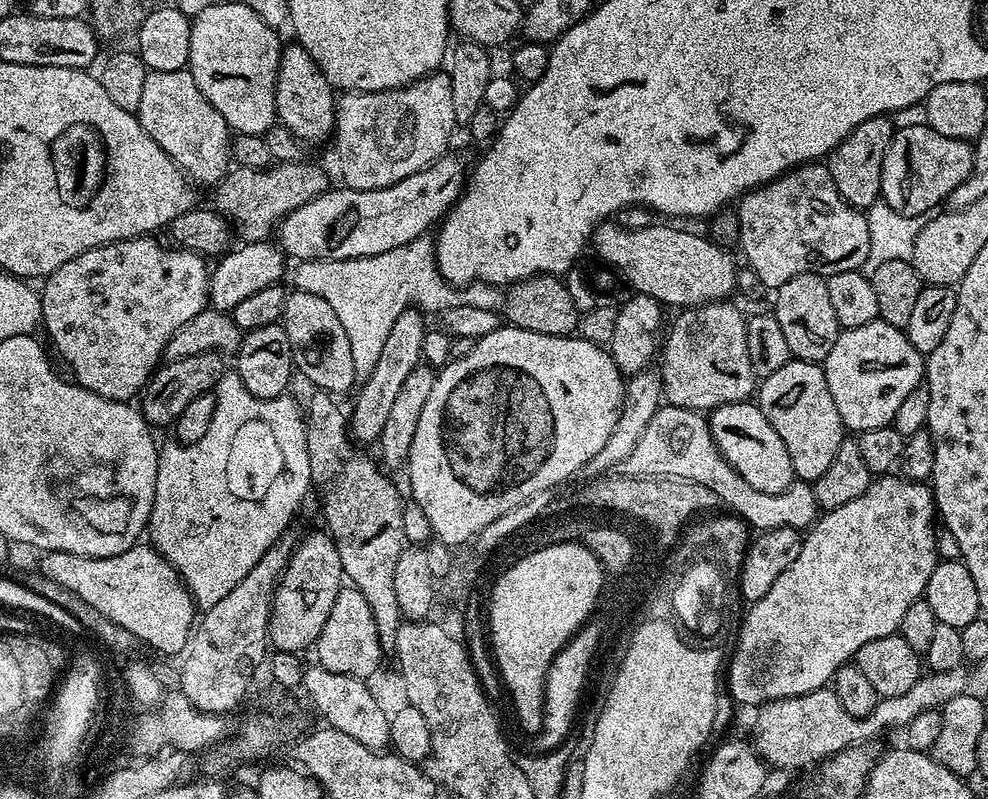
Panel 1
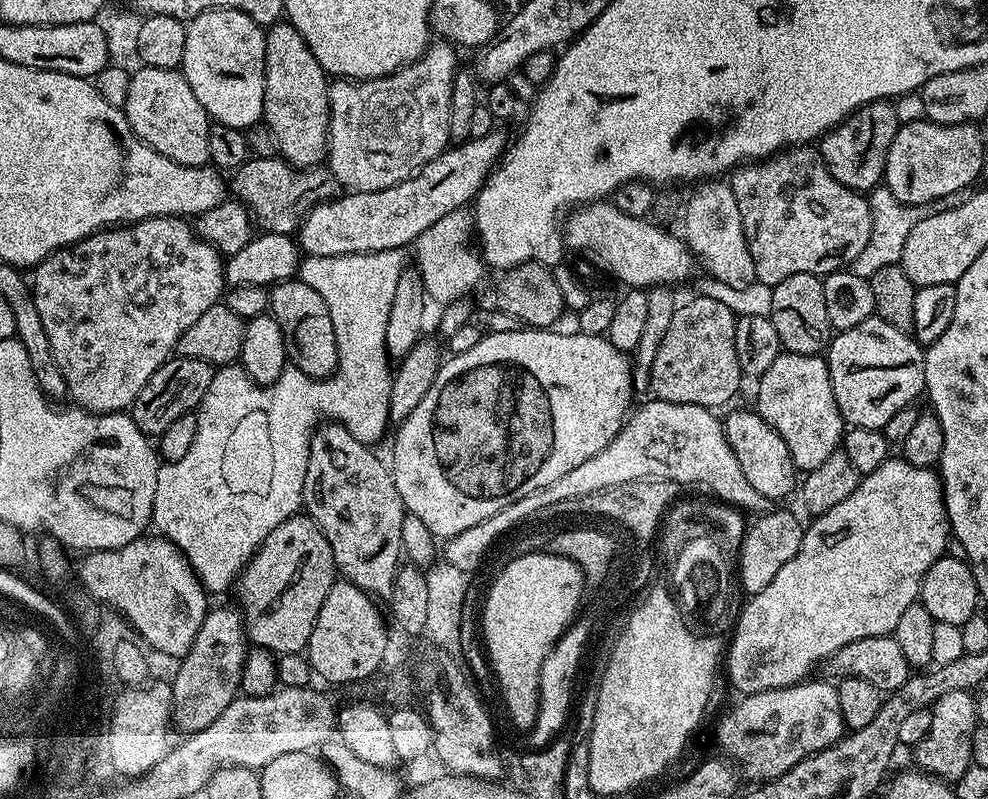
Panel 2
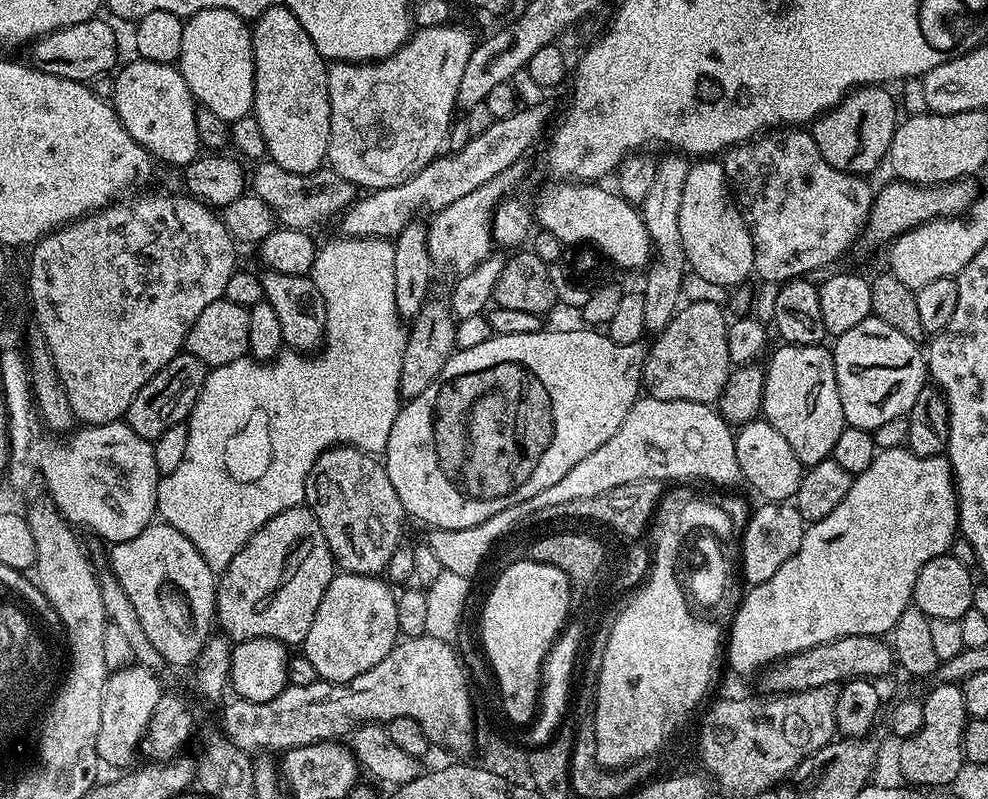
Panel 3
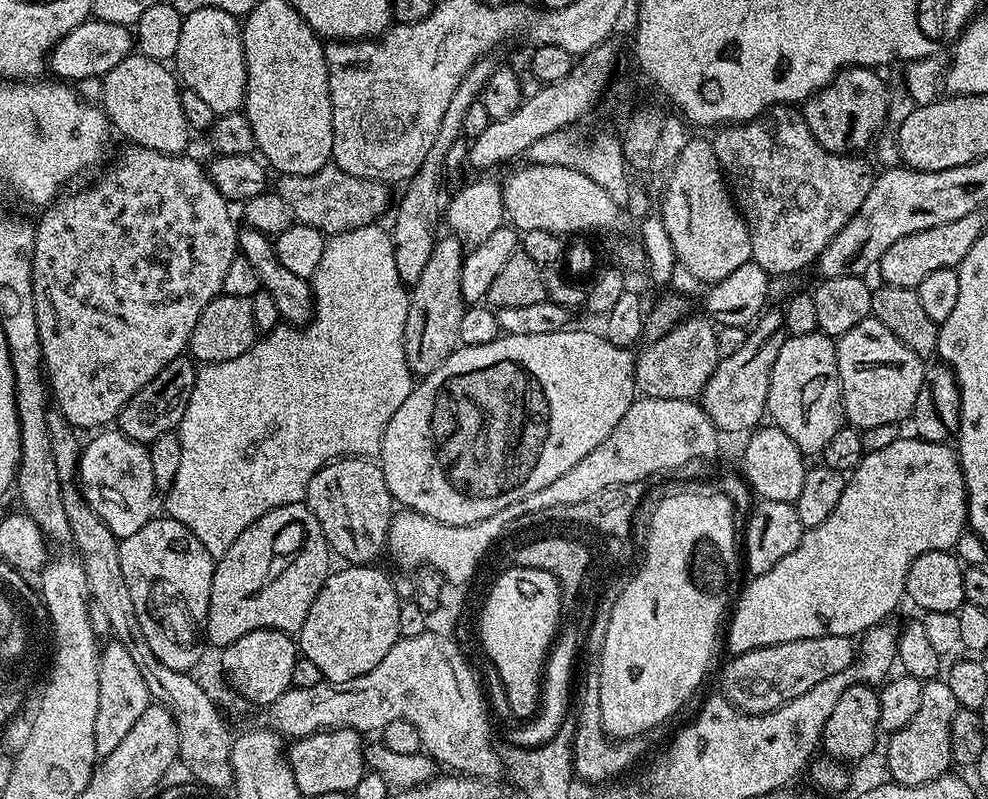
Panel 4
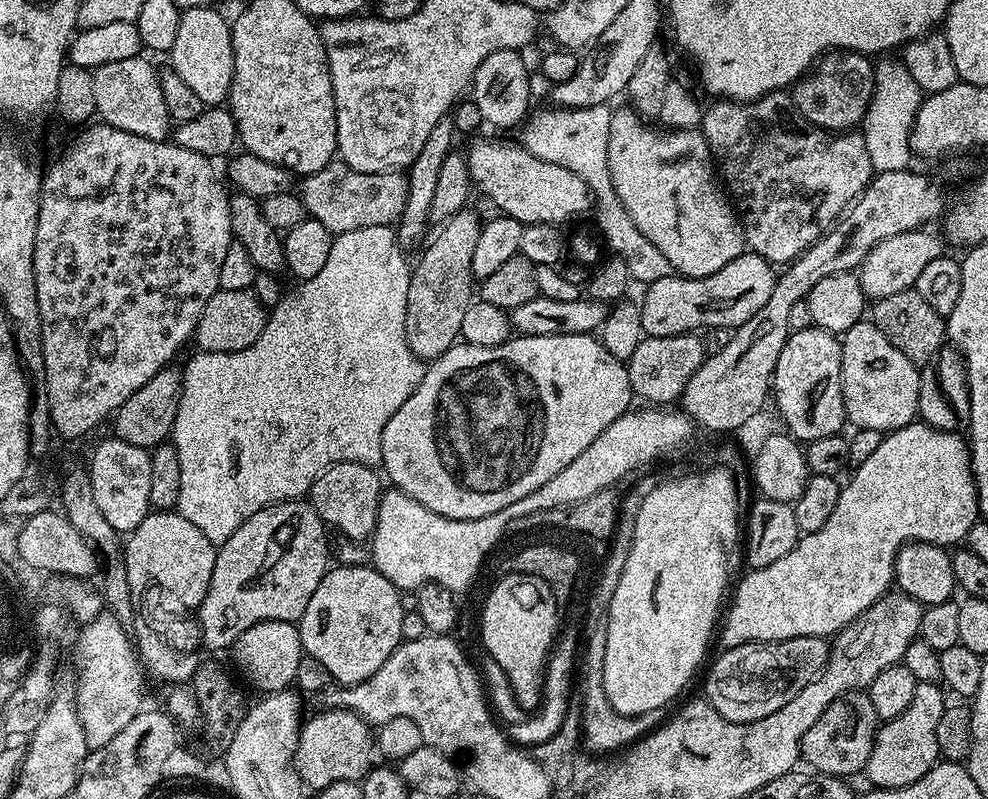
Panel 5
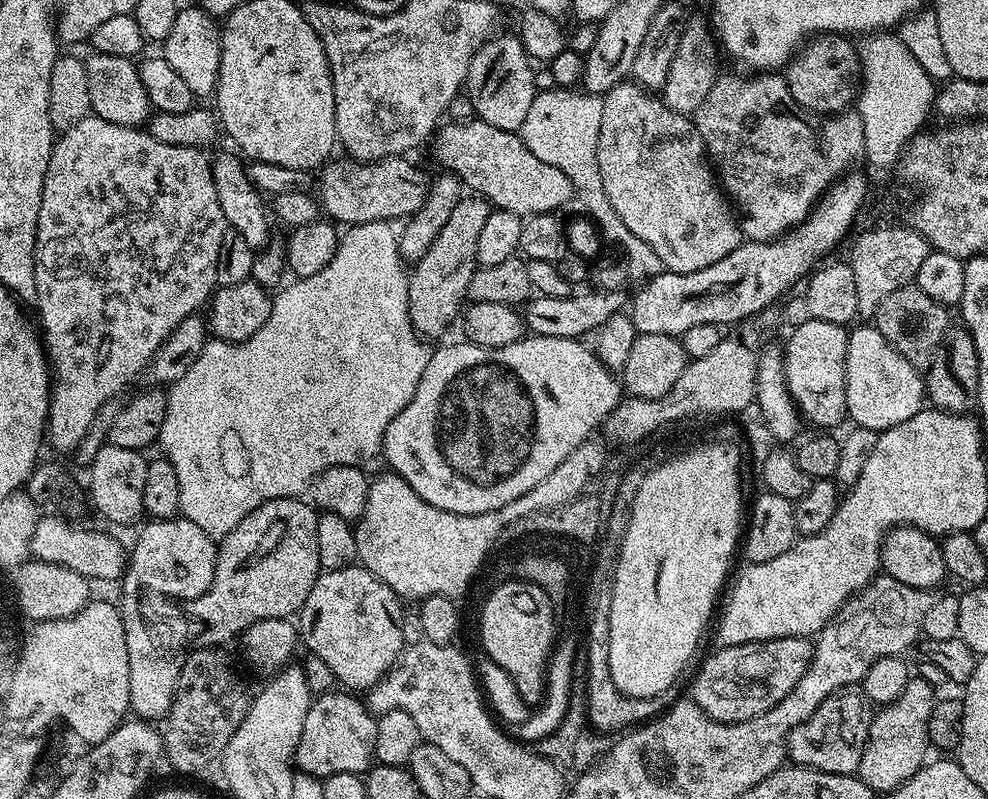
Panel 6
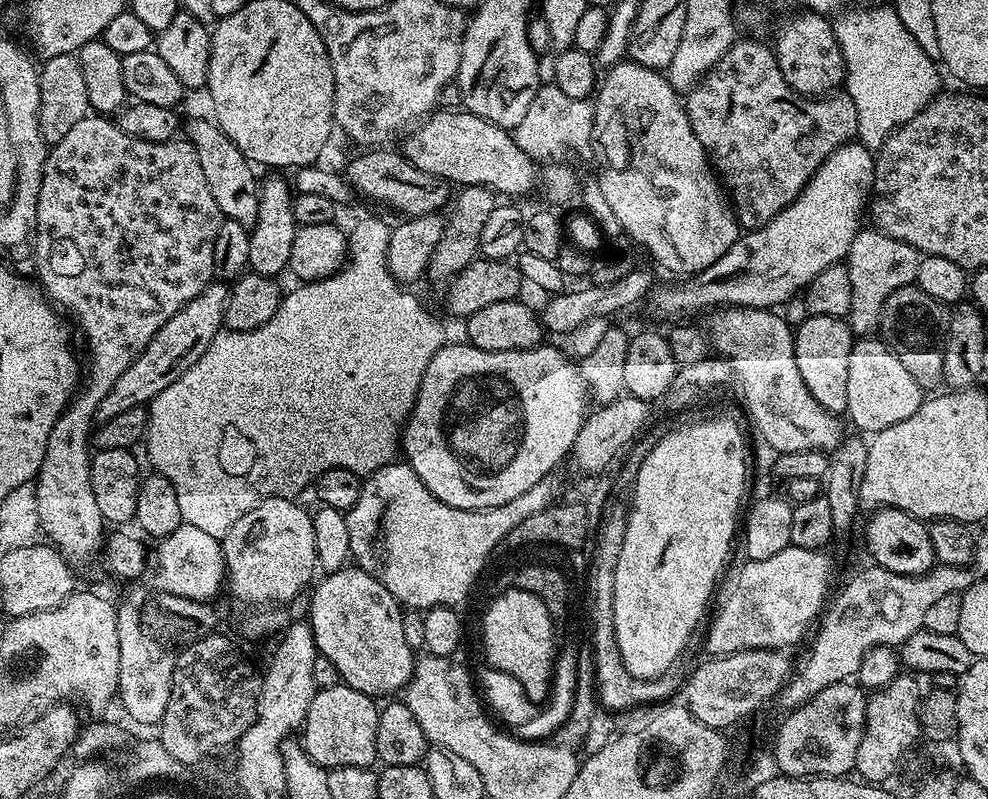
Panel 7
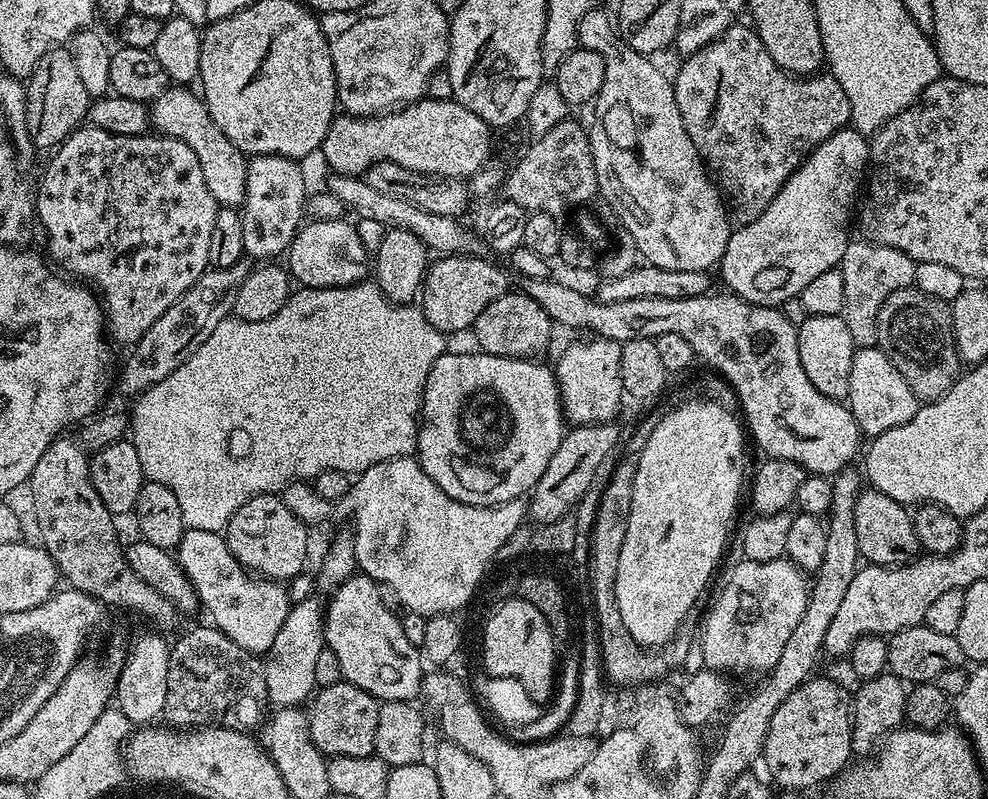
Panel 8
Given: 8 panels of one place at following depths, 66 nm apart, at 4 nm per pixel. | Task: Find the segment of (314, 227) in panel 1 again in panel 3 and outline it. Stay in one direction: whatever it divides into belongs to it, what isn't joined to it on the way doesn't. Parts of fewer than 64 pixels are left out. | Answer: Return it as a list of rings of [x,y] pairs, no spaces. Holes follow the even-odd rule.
[[[547,103],[517,107],[514,114],[501,120],[493,120],[483,134],[473,136],[462,150],[437,156],[408,181],[361,195],[339,217],[338,225],[344,231],[341,233],[345,237],[395,238],[407,224],[413,223],[419,217],[416,216],[419,212],[436,213],[450,205],[450,202],[473,193],[478,186],[485,185],[490,178],[521,160],[527,148],[532,148],[540,139],[545,139],[550,128],[548,107]]]

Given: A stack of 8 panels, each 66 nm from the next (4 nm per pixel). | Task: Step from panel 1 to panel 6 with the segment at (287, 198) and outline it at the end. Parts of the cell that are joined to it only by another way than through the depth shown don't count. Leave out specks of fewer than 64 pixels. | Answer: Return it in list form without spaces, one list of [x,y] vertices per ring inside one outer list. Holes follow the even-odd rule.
[[[403,155],[388,156],[368,163],[343,159],[325,163],[319,173],[318,199],[323,215],[337,225],[351,226],[379,220],[396,222],[399,216],[410,217],[424,204],[430,191],[429,177],[424,177],[423,170],[415,168]]]

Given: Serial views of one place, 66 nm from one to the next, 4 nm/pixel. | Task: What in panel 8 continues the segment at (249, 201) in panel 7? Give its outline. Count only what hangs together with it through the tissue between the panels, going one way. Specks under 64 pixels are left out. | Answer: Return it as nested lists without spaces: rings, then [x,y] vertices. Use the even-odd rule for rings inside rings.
[[[169,86],[150,104],[150,124],[159,135],[173,136],[175,140],[186,142],[194,154],[198,154],[198,166],[202,166],[202,174],[206,178],[206,186],[210,186],[210,194],[214,194],[217,205],[221,208],[239,209],[246,198],[246,170],[249,157],[210,118],[208,107],[203,99],[188,86]]]

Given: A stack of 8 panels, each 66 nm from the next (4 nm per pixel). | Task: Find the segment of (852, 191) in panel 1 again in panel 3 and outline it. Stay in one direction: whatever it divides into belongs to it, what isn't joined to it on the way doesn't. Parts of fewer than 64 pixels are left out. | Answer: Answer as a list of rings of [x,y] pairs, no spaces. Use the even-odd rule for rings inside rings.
[[[866,84],[862,88],[854,88],[847,96],[842,97],[830,111],[812,121],[810,125],[812,137],[818,150],[822,150],[822,158],[826,158],[826,162],[830,162],[830,166],[855,176],[867,177],[868,172],[874,171],[880,163],[884,164],[889,159],[891,142],[898,123],[898,115],[896,116],[898,100],[897,97],[895,100],[888,91],[887,87],[878,84]]]

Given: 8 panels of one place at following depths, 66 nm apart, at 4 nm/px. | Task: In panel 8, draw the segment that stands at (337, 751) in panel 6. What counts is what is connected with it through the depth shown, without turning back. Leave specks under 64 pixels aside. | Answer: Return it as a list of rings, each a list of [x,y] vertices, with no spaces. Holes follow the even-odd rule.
[[[341,682],[334,686],[326,686],[319,689],[311,697],[311,704],[312,708],[309,707],[307,709],[310,738],[314,742],[314,746],[324,753],[325,757],[353,756],[354,758],[362,758],[375,753],[374,734],[378,730],[378,710],[380,709],[381,701],[375,700],[370,694],[366,694],[366,690],[358,690],[358,686]]]

